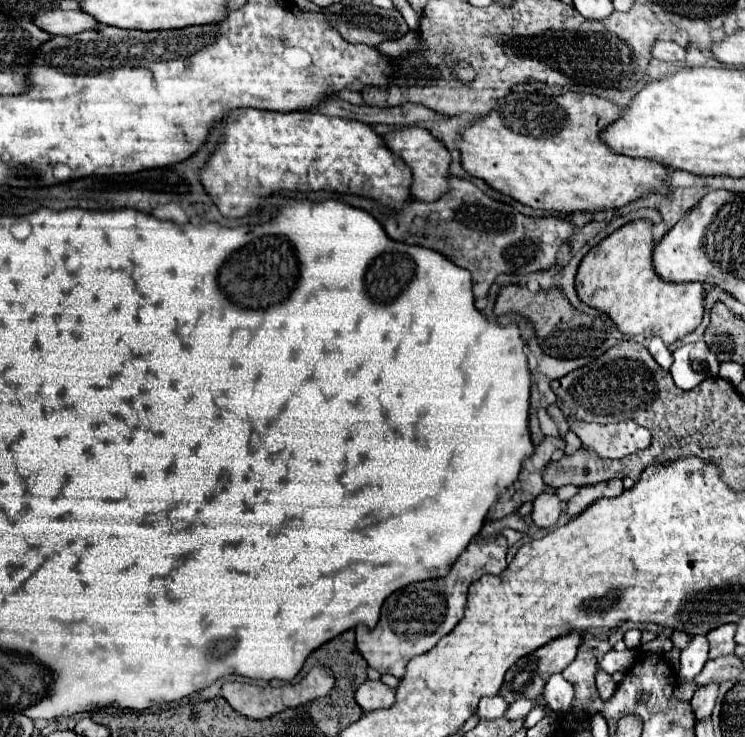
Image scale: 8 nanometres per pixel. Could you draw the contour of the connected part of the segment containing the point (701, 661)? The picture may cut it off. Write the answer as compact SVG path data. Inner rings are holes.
M692 636L690 644L680 654L680 676L684 680L692 680L698 676L708 660L708 638Z

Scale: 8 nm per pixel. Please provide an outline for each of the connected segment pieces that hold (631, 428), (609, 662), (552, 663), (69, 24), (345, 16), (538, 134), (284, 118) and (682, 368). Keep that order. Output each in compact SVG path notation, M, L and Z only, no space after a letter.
M570 420L570 430L582 440L584 450L594 450L602 458L624 458L650 446L652 434L634 420L618 424L596 424Z
M612 650L602 658L600 670L604 670L606 674L614 674L616 670L628 670L632 666L632 662L634 662L634 656L628 650L624 650L624 652Z
M572 630L572 632L564 634L564 636L554 638L554 640L548 642L546 646L534 650L532 654L520 658L520 660L506 672L504 684L502 684L502 688L500 688L500 696L506 698L508 702L516 702L516 700L520 700L520 698L536 698L536 696L540 696L544 684L548 682L548 678L550 678L552 674L556 674L556 672L562 672L564 666L568 666L568 664L576 658L576 652L578 652L582 640L584 640L584 634Z
M60 8L38 14L34 18L34 24L40 30L48 32L50 36L56 36L56 34L72 36L72 34L78 34L78 32L98 26L98 22L94 18L88 18L88 14L84 14L84 12L66 12Z
M370 2L350 4L338 14L324 12L328 24L340 32L346 42L378 46L384 40L400 40L408 34L408 24L398 10L384 10Z
M510 92L496 102L490 114L474 120L468 128L464 128L460 140L456 142L462 156L460 164L470 176L484 180L500 194L506 194L524 206L542 210L594 212L620 208L650 190L666 194L668 188L664 186L664 178L668 168L664 170L664 166L652 160L616 154L600 142L600 130L608 126L608 122L614 122L618 116L620 108L616 104L594 94L566 92L560 96L542 96L538 92Z
M236 108L224 118L224 134L222 142L218 142L214 154L206 160L200 170L200 182L212 202L224 216L240 218L248 212L254 212L260 204L262 196L276 194L280 190L330 190L340 194L358 194L366 198L374 198L386 206L400 208L408 198L412 174L402 158L392 154L382 138L368 126L356 120L322 116L310 110L296 112L268 112L256 108Z
M698 340L694 344L684 344L672 352L674 364L670 368L670 374L674 382L682 388L694 388L706 378L716 378L720 362L714 352L706 346L704 340Z

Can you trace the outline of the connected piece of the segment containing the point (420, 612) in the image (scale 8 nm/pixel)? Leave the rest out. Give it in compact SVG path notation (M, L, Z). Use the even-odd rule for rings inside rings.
M498 534L494 540L474 538L462 552L462 556L454 562L446 578L416 582L388 596L388 600L382 606L382 616L376 628L356 628L356 646L368 662L368 666L378 670L380 674L392 674L396 678L402 678L406 672L406 664L414 656L428 652L462 620L470 584L476 578L482 578L484 574L498 576L506 568L506 552L508 542L502 534Z

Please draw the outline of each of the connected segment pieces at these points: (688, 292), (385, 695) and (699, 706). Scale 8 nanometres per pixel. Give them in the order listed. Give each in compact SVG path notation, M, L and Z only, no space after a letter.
M638 218L614 230L582 258L576 274L576 292L582 302L606 312L624 334L660 336L666 346L694 332L704 316L702 282L668 282L660 278L652 264L654 238L652 222Z
M366 680L356 690L356 702L360 704L364 712L372 712L378 708L390 708L394 704L394 690L382 682Z
M710 682L710 684L706 684L706 686L700 686L700 688L694 692L690 704L692 704L692 710L694 710L694 714L696 714L698 720L712 714L714 702L716 702L716 698L718 698L718 688L720 688L720 686L718 686L716 682Z

